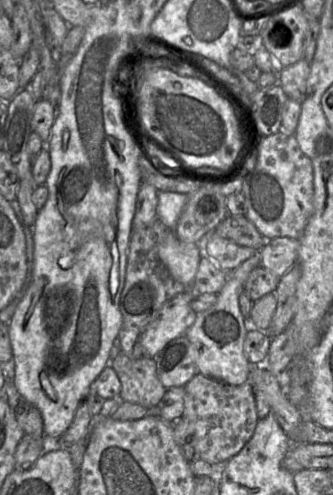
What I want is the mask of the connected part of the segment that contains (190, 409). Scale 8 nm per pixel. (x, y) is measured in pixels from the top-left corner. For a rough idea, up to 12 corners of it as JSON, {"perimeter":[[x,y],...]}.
{"perimeter":[[197,374],[182,419],[197,459],[216,472],[259,418],[254,389]]}

